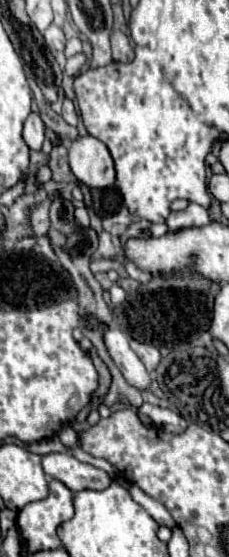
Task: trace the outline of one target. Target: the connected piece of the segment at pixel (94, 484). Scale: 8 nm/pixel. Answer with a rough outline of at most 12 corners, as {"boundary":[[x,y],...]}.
{"boundary":[[69,452],[43,456],[49,478],[71,492],[105,490],[107,472],[79,462]]}

